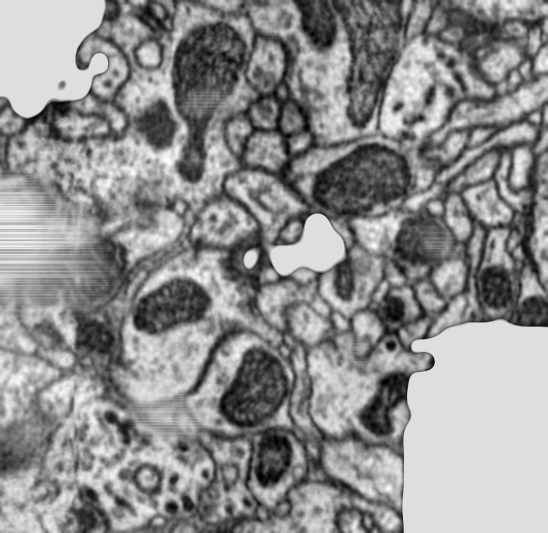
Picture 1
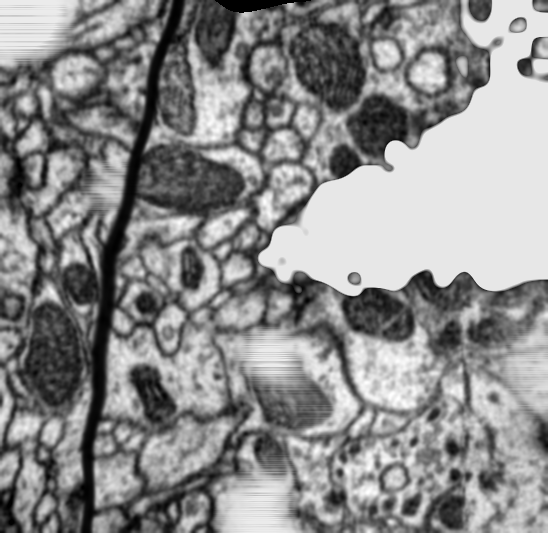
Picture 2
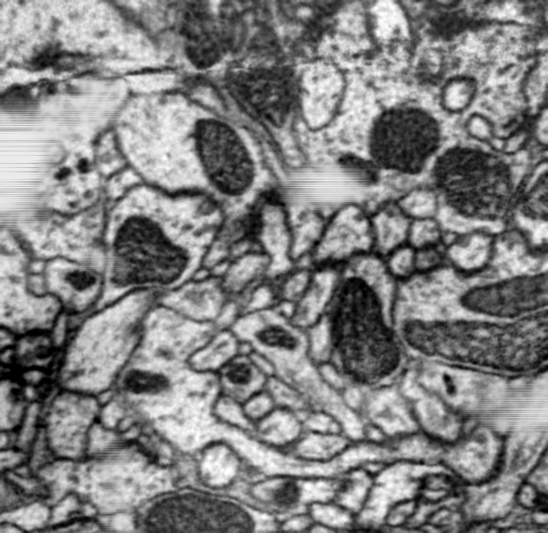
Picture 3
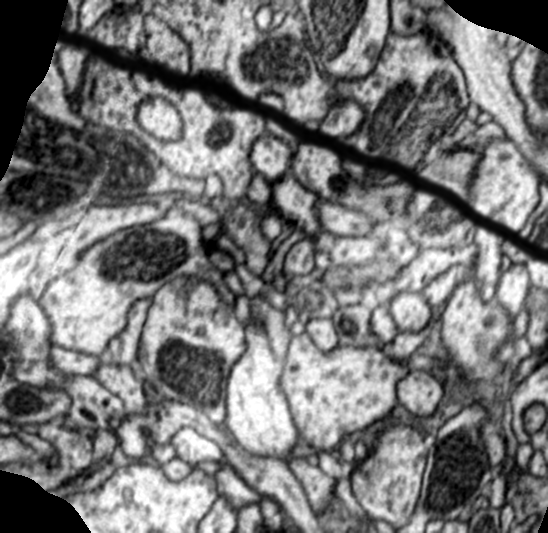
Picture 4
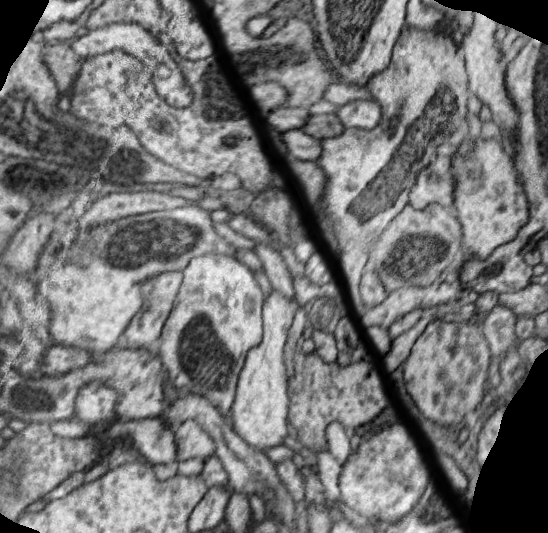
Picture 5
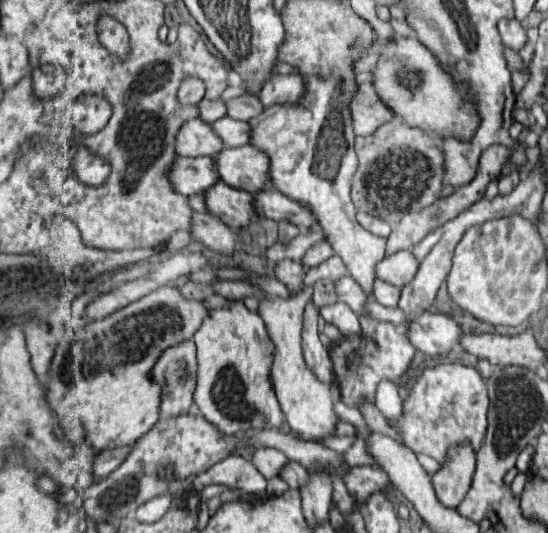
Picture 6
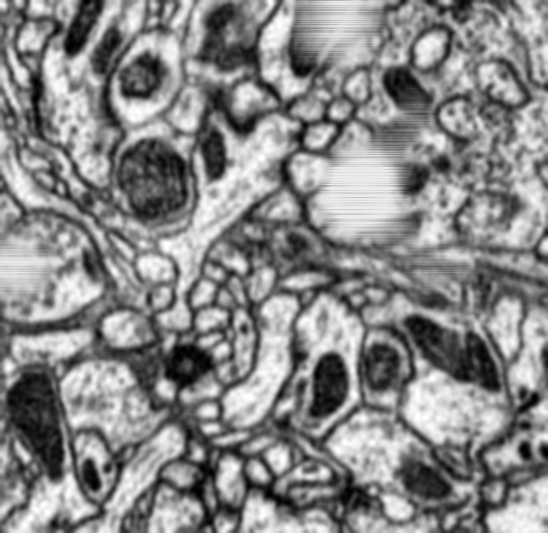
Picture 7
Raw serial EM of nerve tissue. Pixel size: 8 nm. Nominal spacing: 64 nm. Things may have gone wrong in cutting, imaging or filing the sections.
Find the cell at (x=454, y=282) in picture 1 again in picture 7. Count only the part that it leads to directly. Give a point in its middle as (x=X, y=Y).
(x=155, y=270)

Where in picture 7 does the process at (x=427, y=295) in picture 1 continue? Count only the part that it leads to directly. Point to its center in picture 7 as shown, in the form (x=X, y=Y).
(x=161, y=298)

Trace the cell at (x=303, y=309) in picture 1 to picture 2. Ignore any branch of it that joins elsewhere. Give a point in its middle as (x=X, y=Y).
(x=242, y=311)

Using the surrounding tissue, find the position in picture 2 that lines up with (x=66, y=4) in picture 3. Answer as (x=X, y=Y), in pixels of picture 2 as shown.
(x=539, y=449)

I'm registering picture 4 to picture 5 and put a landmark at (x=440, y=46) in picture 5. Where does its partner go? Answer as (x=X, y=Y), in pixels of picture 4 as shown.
(x=429, y=57)

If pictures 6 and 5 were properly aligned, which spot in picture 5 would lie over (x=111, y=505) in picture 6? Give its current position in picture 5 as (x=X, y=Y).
(x=29, y=400)

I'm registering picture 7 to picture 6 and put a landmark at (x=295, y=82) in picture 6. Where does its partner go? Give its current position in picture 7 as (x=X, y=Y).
(x=248, y=83)

